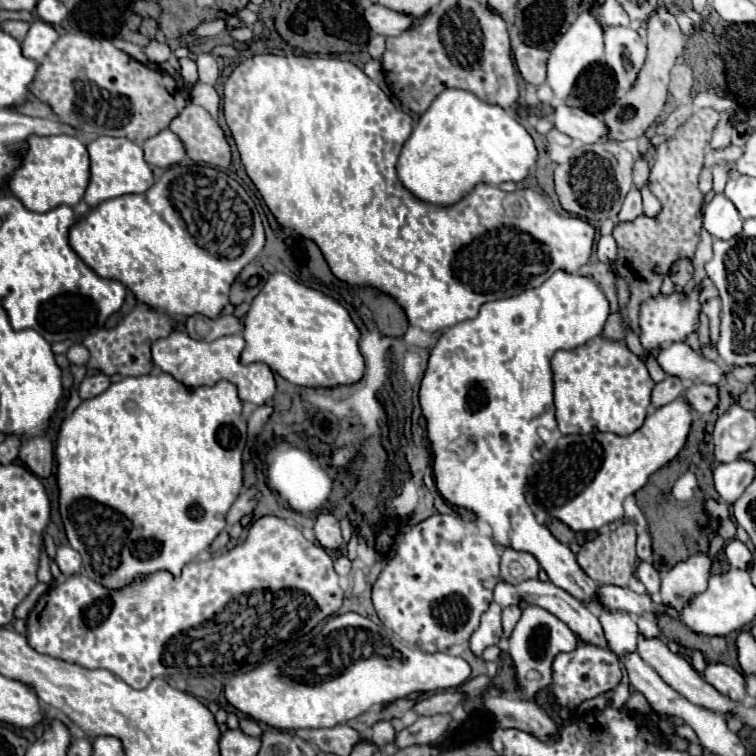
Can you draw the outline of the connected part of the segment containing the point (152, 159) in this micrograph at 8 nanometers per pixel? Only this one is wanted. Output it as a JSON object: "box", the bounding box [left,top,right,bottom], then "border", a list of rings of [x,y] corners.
{"box":[144,129,186,169],"border":[[[164,129],[162,133],[144,143],[144,155],[148,165],[168,169],[186,157],[186,149],[180,137],[176,137],[176,133]]]}

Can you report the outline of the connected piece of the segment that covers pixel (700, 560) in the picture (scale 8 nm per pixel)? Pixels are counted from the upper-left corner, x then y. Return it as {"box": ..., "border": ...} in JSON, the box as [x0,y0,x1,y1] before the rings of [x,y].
{"box":[660,553,712,607],"border":[[[696,553],[690,559],[678,563],[662,577],[660,595],[664,603],[672,607],[682,607],[692,595],[702,593],[708,585],[712,559],[708,555]]]}

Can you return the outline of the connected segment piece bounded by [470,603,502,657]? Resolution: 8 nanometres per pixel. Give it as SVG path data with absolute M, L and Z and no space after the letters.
M492 603L490 609L482 615L482 621L478 629L470 637L470 649L476 657L482 655L482 651L490 645L496 645L502 635L502 625L500 625L500 605Z

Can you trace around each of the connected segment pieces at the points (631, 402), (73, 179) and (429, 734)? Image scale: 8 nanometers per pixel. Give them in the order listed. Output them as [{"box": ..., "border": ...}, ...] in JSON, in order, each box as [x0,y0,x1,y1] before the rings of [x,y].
[{"box":[552,335,654,435],"border":[[[602,335],[574,349],[562,349],[552,357],[556,421],[562,435],[584,435],[610,431],[630,435],[644,425],[654,381],[644,361],[624,341],[610,341]]]},{"box":[10,135,90,213],"border":[[[50,135],[28,137],[30,149],[20,169],[10,179],[10,191],[36,213],[46,213],[58,205],[76,205],[82,201],[90,181],[90,157],[86,145],[72,135]]]},{"box":[396,715,452,747],"border":[[[432,715],[432,717],[418,717],[418,721],[412,727],[406,727],[402,733],[396,735],[396,745],[398,747],[408,747],[408,745],[426,745],[438,741],[448,727],[450,727],[452,715]]]}]

